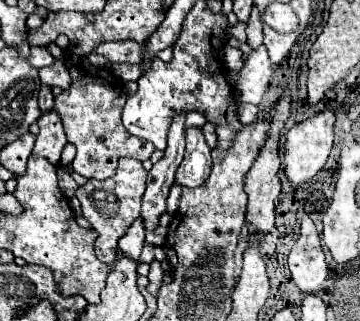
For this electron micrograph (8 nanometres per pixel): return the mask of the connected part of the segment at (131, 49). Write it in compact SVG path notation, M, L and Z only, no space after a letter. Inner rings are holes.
M119 41L119 43L101 43L101 47L95 49L95 53L105 55L111 63L141 63L145 45L137 41Z

